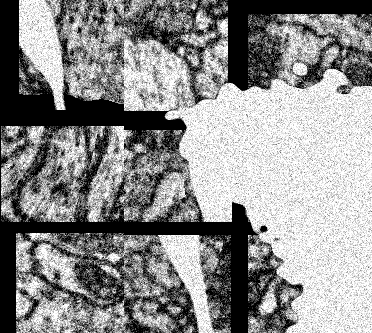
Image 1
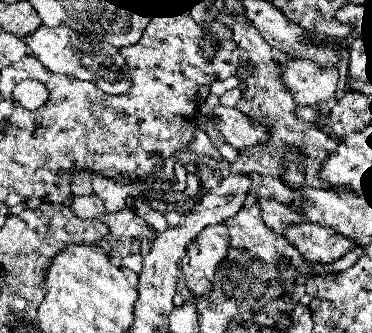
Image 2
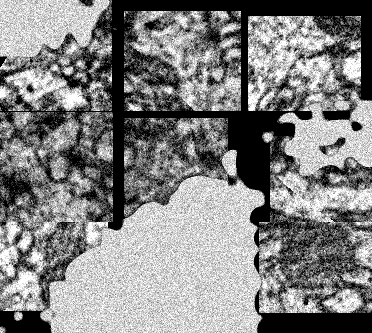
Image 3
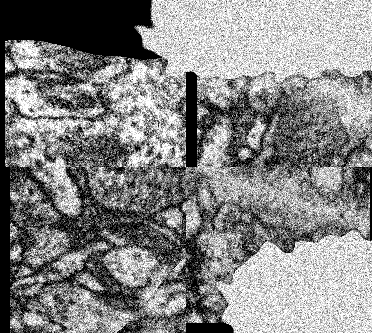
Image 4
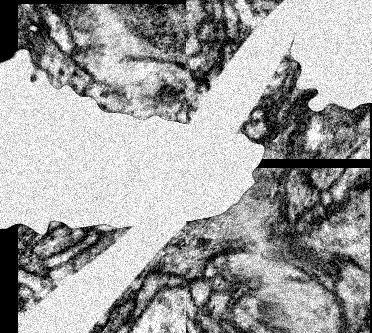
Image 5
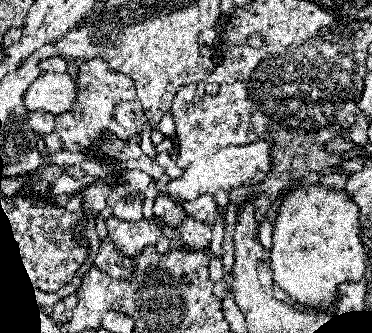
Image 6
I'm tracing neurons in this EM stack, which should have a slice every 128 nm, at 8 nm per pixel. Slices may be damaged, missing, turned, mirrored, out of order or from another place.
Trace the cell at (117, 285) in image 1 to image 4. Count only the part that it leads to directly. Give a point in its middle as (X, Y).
(47, 95)

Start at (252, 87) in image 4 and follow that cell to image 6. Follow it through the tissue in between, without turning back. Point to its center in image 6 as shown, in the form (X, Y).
(204, 209)

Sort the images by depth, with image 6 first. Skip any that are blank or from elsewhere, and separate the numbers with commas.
6, 3, 4, 2, 1, 5

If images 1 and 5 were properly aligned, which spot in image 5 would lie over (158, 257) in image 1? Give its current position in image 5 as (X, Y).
(238, 36)

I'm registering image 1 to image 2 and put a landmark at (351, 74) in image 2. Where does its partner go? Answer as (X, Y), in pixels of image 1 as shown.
(349, 35)

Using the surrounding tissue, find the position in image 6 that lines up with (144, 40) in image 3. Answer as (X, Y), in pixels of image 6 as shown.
(278, 41)

